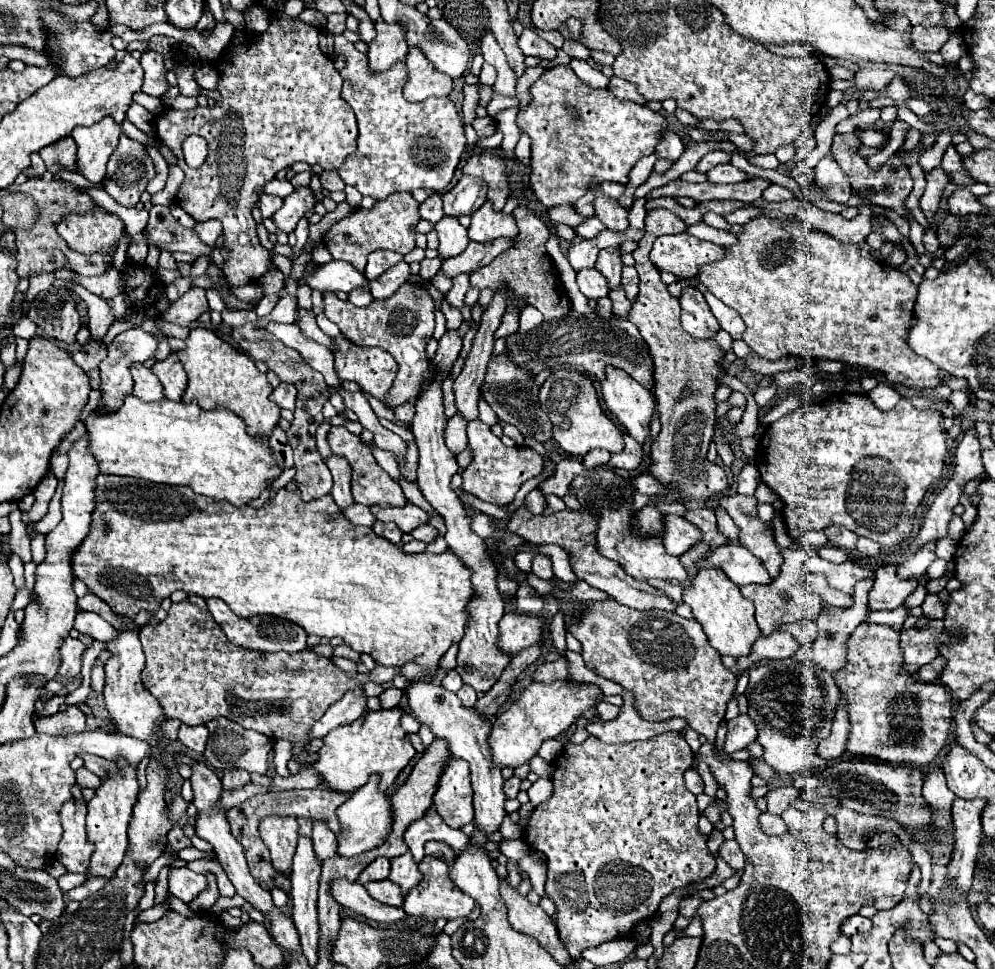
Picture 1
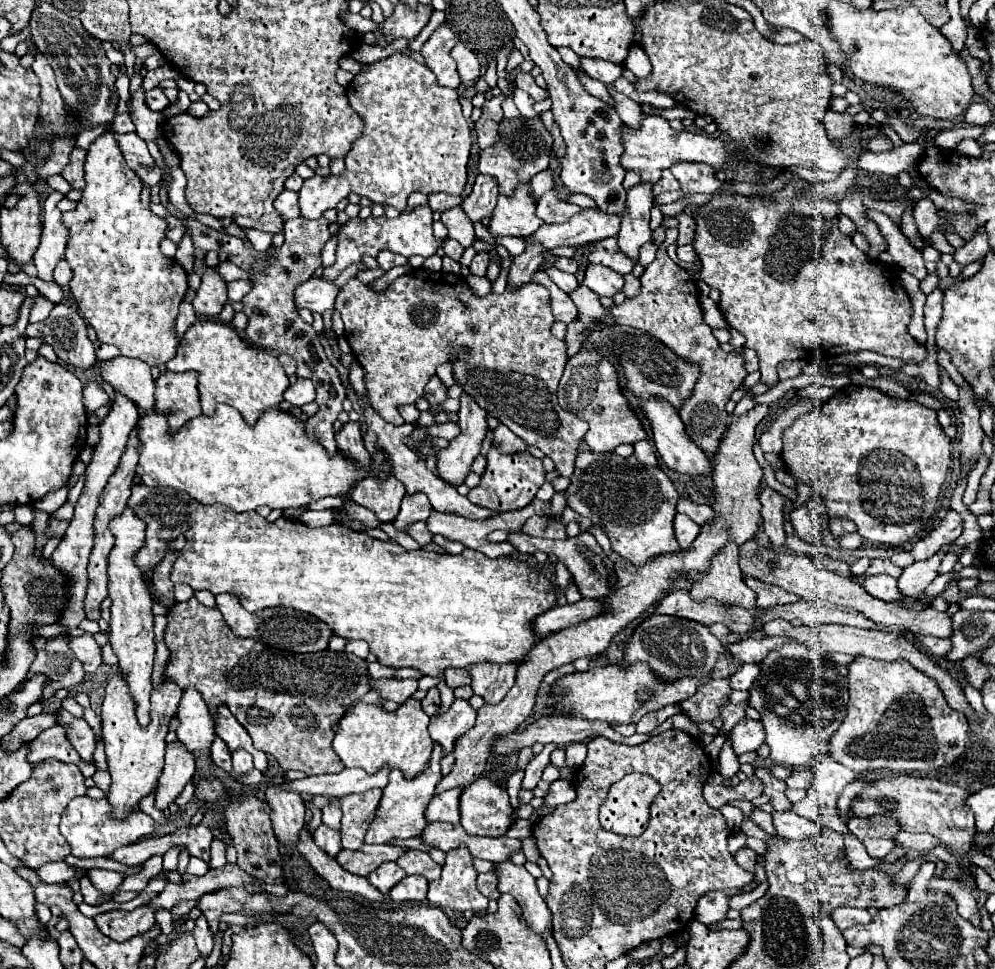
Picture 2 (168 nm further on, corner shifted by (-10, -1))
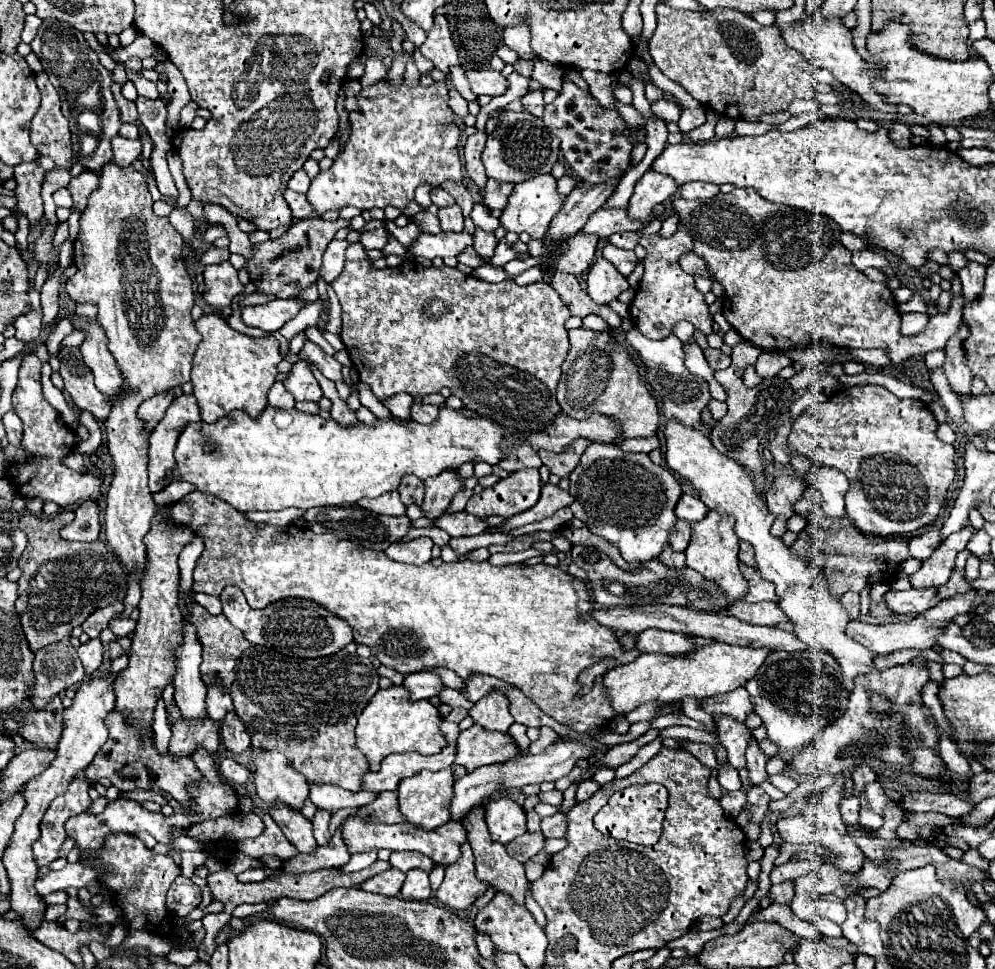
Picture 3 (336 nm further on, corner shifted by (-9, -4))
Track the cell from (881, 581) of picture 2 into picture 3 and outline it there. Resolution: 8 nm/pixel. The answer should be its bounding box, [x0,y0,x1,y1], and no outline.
[884,550,972,614]

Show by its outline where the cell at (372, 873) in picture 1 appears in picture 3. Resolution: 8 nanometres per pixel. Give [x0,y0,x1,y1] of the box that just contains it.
[360,868,404,896]

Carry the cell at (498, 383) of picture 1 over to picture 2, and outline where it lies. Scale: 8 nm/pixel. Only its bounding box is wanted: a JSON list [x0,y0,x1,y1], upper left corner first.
[335,267,587,477]

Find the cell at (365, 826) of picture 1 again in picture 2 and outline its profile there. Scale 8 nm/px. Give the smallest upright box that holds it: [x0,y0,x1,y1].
[365,755,443,843]

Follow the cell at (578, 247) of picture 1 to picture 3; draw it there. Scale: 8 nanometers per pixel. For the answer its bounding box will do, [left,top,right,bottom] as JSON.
[602,244,638,276]

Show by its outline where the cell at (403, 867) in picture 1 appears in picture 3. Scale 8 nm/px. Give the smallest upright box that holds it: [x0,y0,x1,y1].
[390,852,434,872]

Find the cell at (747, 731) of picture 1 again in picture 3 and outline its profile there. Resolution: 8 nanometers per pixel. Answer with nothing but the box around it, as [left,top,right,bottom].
[714,716,752,768]

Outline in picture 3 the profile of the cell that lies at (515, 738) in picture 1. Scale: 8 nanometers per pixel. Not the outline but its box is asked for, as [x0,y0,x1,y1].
[602,642,768,716]

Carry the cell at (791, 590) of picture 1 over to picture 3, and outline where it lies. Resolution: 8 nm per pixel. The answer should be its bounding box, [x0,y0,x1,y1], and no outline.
[740,564,778,602]

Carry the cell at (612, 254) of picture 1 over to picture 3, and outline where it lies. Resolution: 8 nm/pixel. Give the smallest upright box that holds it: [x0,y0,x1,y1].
[628,170,678,222]

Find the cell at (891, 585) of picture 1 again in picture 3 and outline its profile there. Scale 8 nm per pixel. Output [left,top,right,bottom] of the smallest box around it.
[910,524,974,588]

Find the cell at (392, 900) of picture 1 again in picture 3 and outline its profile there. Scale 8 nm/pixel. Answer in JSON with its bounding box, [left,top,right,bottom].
[400,870,432,900]

